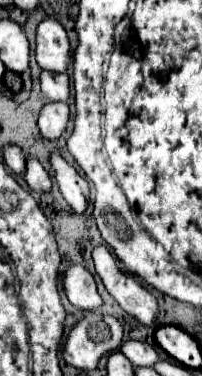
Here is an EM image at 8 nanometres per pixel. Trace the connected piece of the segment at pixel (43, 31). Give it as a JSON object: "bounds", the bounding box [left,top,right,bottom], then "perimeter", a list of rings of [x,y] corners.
{"bounds":[36,17,70,71],"perimeter":[[[46,17],[40,21],[36,31],[36,61],[42,69],[50,71],[66,71],[70,63],[70,43],[66,37],[64,27],[52,19]]]}

